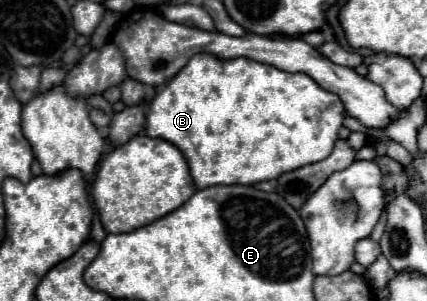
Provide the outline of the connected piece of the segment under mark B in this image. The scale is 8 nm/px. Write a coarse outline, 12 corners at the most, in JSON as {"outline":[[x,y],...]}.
{"outline":[[199,53],[147,135],[197,189],[329,157],[343,101],[305,73]]}

